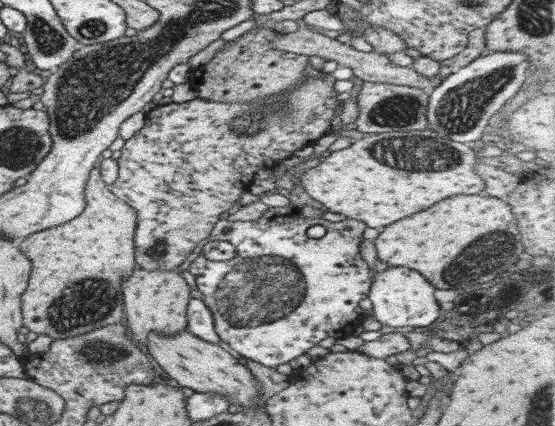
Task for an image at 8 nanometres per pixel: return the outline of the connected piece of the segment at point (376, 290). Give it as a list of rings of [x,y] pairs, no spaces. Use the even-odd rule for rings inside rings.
[[[379,267],[371,282],[366,297],[371,302],[373,317],[383,326],[425,328],[441,316],[440,306],[433,297],[434,287],[414,270],[404,267]]]

